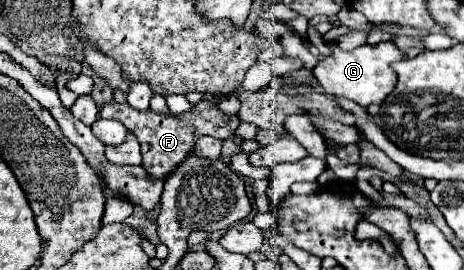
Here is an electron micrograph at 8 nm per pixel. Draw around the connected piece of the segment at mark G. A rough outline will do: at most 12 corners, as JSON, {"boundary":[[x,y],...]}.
{"boundary":[[392,41],[318,61],[326,95],[380,105],[396,85]]}

